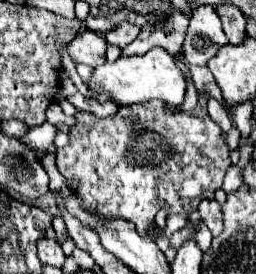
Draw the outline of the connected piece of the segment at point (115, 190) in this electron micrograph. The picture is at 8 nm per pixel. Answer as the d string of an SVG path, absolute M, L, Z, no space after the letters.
M200 92L198 94L198 104L194 108L194 112L184 112L184 110L168 110L168 104L166 102L160 102L160 100L150 100L150 102L144 102L144 104L132 104L132 106L122 106L116 116L110 116L110 118L102 118L102 120L96 120L92 114L88 112L76 112L74 118L76 118L76 124L70 126L70 142L64 146L64 148L58 148L56 150L56 166L60 170L60 174L64 178L76 178L80 182L78 186L78 192L80 198L84 198L84 206L88 206L88 210L96 210L96 214L104 214L104 216L112 216L112 218L128 218L130 222L136 224L136 228L140 230L140 234L144 236L150 236L150 228L154 224L154 216L158 210L165 210L170 213L186 213L194 212L198 208L198 204L208 198L212 200L214 198L214 192L222 186L222 178L230 166L230 150L228 146L222 142L220 138L220 126L208 116L208 94L206 92Z

